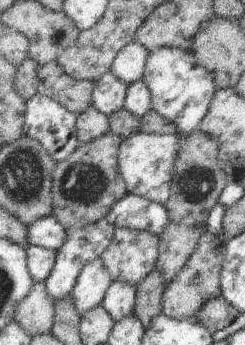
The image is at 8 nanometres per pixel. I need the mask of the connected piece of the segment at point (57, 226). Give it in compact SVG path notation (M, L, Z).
M53 215L36 219L27 227L27 241L34 246L57 251L66 238L66 229Z

